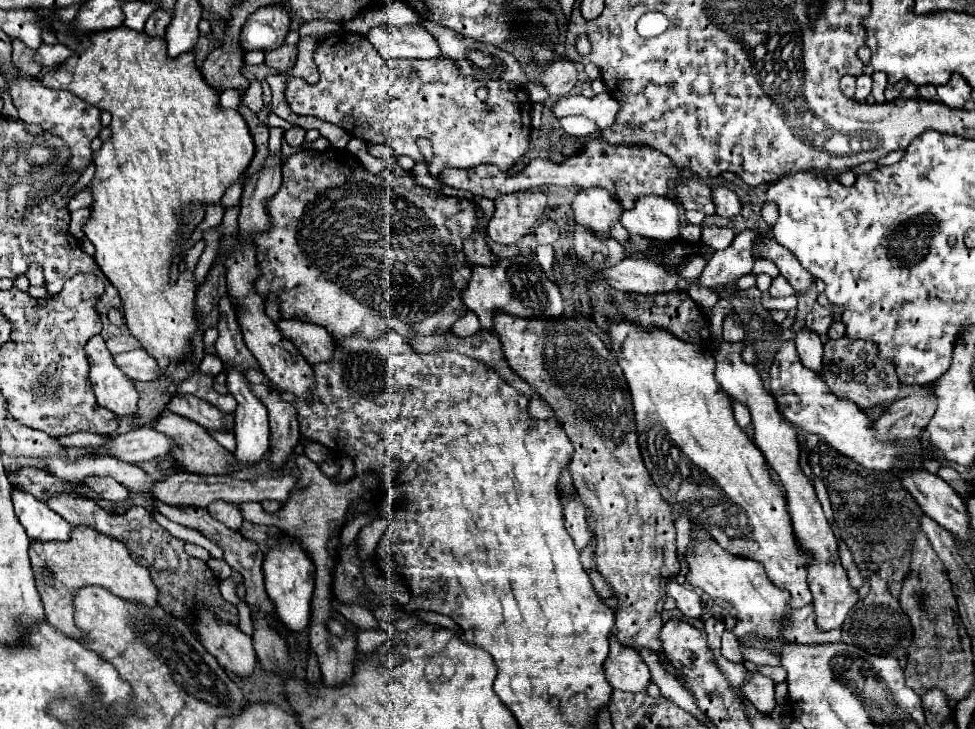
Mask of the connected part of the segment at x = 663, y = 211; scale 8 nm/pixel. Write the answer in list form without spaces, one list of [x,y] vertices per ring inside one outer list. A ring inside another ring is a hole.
[[[646,195],[638,199],[634,211],[624,211],[622,225],[630,235],[640,235],[658,245],[670,245],[680,241],[680,217],[678,207],[660,195]]]

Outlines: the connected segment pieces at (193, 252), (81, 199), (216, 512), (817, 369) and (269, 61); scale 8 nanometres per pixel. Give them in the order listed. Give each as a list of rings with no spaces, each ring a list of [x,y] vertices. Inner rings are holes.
[[[202,238],[192,248],[188,249],[185,252],[186,267],[190,271],[194,271],[204,248],[205,248],[205,241]]]
[[[82,190],[69,201],[67,208],[70,212],[73,212],[84,207],[90,207],[92,201],[92,192]]]
[[[216,501],[216,503],[210,503],[208,507],[208,513],[218,519],[220,523],[224,523],[228,529],[232,531],[240,531],[240,525],[242,525],[242,515],[238,511],[238,505],[234,503],[226,503],[226,501]]]
[[[800,331],[796,335],[796,349],[798,355],[802,359],[804,367],[810,367],[814,373],[822,375],[822,351],[824,345],[820,341],[820,337],[812,331]]]
[[[282,45],[278,49],[272,49],[272,51],[266,51],[266,65],[276,69],[278,73],[286,73],[288,69],[294,67],[296,63],[296,47],[288,47],[288,45]]]

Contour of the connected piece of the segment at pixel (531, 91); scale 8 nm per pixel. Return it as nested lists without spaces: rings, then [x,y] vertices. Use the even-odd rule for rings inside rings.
[[[530,81],[526,85],[526,91],[528,91],[528,97],[530,97],[532,103],[538,103],[538,101],[542,103],[542,101],[546,101],[550,97],[550,93],[546,91],[546,87],[542,83],[538,83],[538,81]]]

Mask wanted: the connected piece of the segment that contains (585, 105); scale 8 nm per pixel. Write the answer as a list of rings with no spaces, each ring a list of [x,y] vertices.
[[[600,93],[594,97],[582,97],[582,95],[570,95],[564,97],[556,103],[550,105],[556,117],[566,117],[566,115],[582,115],[592,119],[598,129],[612,127],[616,121],[618,113],[618,101],[610,97],[608,93]]]

